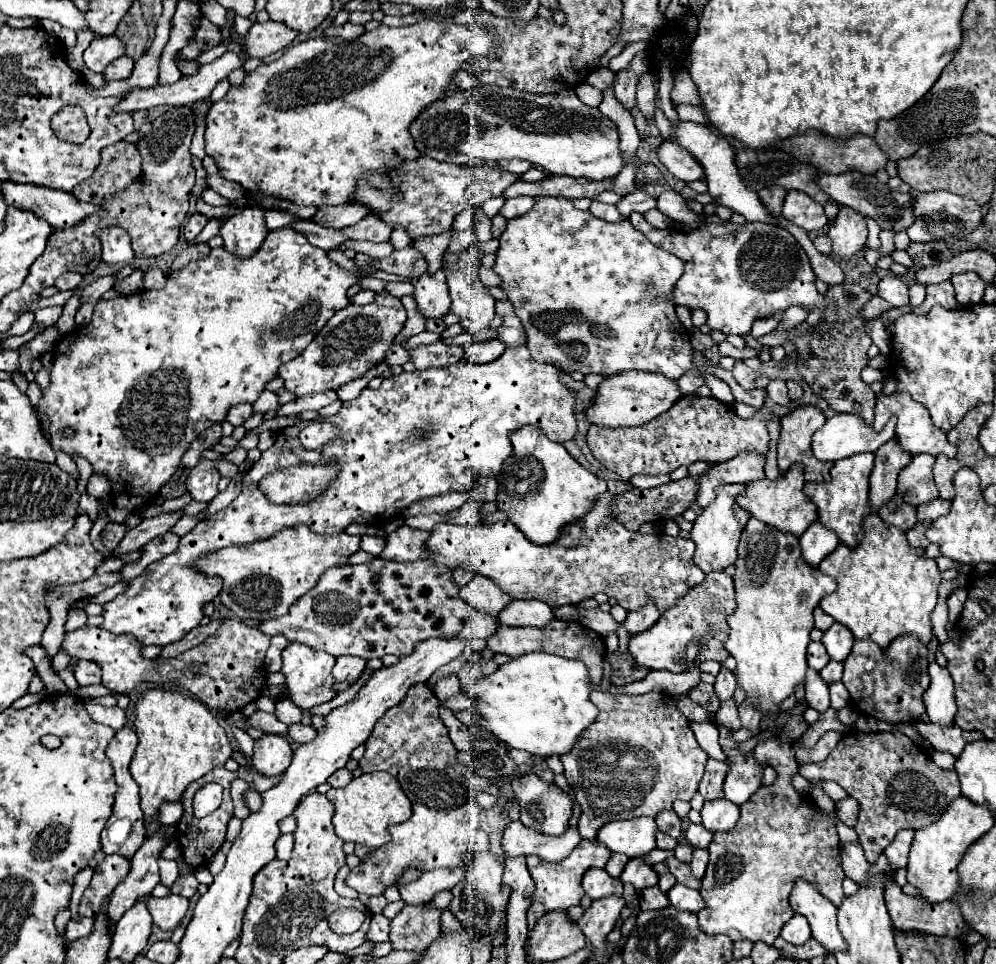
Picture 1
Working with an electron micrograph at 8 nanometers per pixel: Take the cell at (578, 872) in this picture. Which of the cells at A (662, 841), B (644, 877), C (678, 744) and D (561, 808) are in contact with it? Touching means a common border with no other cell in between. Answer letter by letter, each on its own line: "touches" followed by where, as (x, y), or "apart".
A: apart
B: apart
C: touches (589, 840)
D: apart

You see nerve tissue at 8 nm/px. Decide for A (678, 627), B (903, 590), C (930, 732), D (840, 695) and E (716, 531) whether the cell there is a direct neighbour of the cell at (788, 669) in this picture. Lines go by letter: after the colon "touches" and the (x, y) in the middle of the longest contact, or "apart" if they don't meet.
A: touches (730, 616)
B: touches (835, 582)
C: apart
D: apart
E: touches (739, 540)

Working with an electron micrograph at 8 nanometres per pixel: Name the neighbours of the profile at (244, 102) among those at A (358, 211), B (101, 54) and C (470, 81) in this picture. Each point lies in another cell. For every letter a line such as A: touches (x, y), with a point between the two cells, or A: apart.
A: touches (332, 205)
B: apart
C: touches (454, 76)

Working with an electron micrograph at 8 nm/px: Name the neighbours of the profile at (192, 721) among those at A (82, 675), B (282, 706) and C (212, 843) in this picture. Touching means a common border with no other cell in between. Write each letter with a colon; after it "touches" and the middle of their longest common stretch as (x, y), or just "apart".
A: apart
B: apart
C: touches (197, 779)

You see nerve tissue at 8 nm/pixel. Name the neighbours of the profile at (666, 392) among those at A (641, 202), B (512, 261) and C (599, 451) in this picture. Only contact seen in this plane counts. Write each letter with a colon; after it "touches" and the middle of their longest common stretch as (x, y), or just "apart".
A: apart
B: touches (644, 371)
C: touches (638, 424)

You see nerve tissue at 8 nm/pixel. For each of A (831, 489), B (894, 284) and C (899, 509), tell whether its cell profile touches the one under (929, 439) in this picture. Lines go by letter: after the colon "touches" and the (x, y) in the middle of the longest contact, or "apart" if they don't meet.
A: apart
B: apart
C: apart

